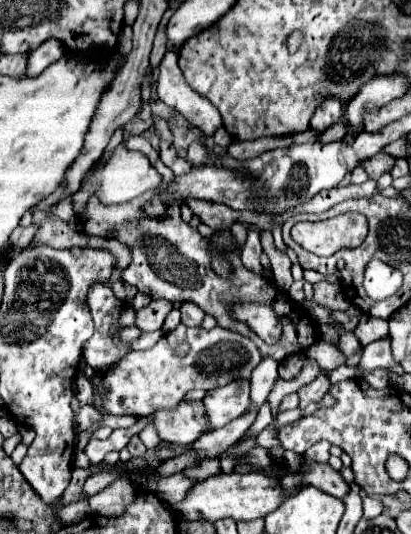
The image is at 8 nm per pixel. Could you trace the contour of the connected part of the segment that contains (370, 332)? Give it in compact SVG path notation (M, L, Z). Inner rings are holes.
M362 316L358 326L354 330L355 336L360 339L363 346L388 336L388 321L371 316Z

